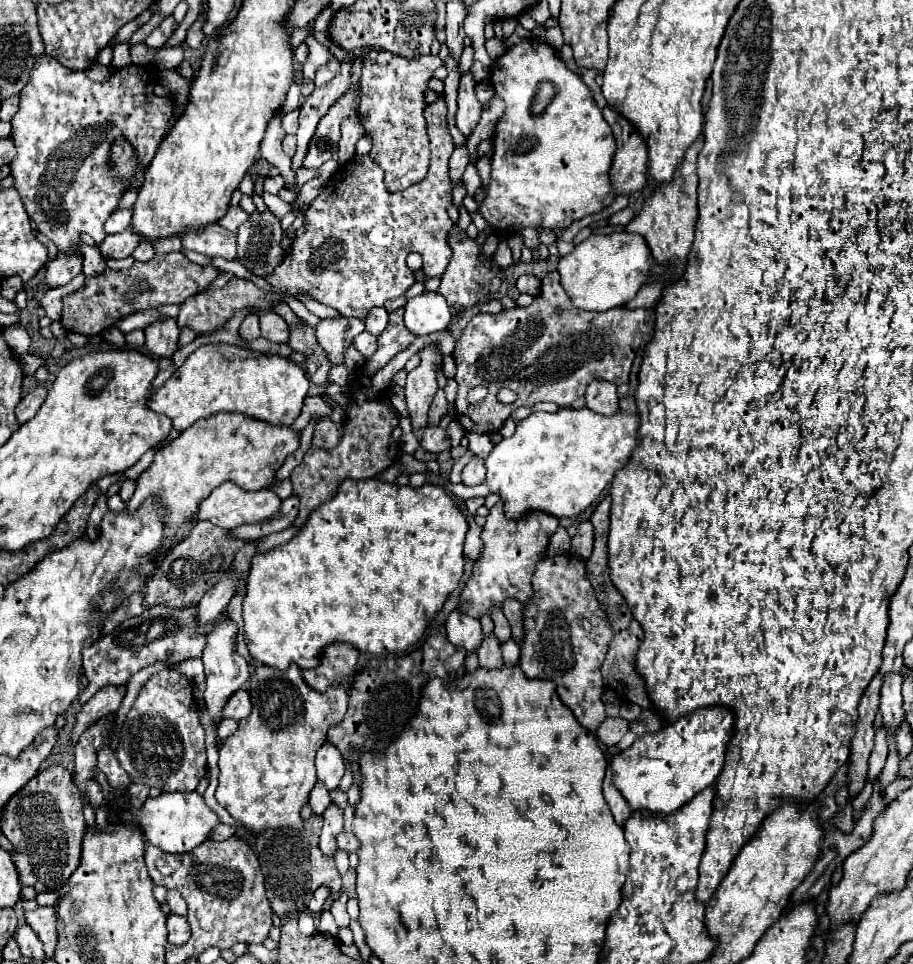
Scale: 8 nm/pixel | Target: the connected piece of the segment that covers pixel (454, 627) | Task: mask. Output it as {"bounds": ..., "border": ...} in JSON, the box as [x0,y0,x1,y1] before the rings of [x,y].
{"bounds":[445,611,483,653],"border":[[[453,611],[445,623],[447,639],[455,647],[463,647],[467,653],[477,653],[483,633],[481,633],[481,623],[469,615],[461,615],[459,611]]]}

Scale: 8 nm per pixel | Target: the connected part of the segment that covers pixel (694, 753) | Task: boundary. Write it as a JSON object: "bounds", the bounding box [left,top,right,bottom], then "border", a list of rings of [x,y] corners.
{"bounds":[611,705,733,811],"border":[[[711,705],[695,709],[675,719],[673,723],[663,725],[663,729],[657,733],[647,733],[639,737],[611,763],[615,771],[617,789],[623,793],[633,811],[677,811],[693,795],[717,781],[717,775],[721,773],[725,761],[727,741],[731,741],[733,727],[733,711],[727,707]]]}

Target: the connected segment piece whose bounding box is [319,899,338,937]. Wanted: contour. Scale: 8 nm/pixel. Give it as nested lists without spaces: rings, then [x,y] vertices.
[[[327,899],[328,902],[324,904],[324,910],[320,917],[319,931],[323,934],[328,934],[336,937],[338,934],[338,927],[330,912],[333,900]]]

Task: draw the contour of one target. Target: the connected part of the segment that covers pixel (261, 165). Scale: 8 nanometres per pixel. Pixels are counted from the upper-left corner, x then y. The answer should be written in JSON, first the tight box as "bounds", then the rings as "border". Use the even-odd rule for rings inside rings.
{"bounds":[249,159,271,181],"border":[[[257,159],[257,161],[251,165],[249,175],[251,175],[253,181],[257,181],[257,179],[269,177],[269,171],[271,171],[271,165],[267,165],[267,161],[263,161],[263,159]]]}

